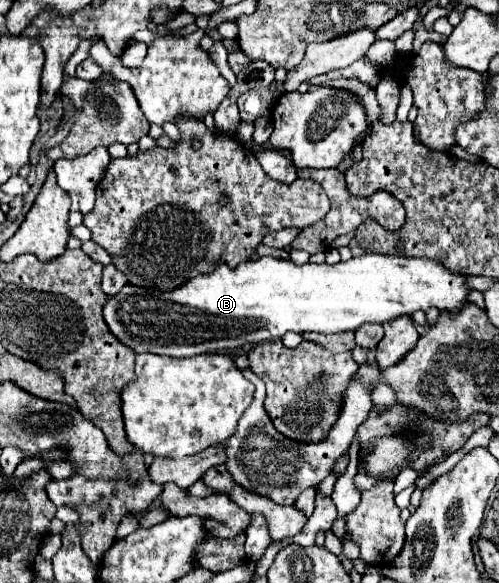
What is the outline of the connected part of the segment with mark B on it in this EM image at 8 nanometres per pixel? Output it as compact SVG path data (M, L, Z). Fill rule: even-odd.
M367 253L363 257L353 257L347 263L339 261L335 265L327 265L327 263L321 263L321 265L313 265L313 263L295 265L293 261L281 261L281 259L273 259L273 257L261 257L257 261L245 261L245 263L237 265L235 271L229 269L225 263L221 263L221 265L217 265L217 269L213 273L209 273L209 275L197 275L195 279L187 281L185 285L181 285L181 287L177 287L173 291L167 291L167 293L161 293L161 291L155 291L155 289L143 289L143 287L135 287L135 285L125 285L119 295L107 299L107 305L103 309L103 317L105 317L105 323L109 325L111 333L123 345L131 347L135 353L155 353L155 355L165 355L165 357L193 357L193 355L201 355L201 353L215 353L215 351L239 347L239 345L245 345L245 343L261 343L261 341L279 339L287 331L295 331L295 333L305 333L305 331L337 333L337 331L349 331L349 329L355 331L355 329L359 329L365 323L381 323L383 325L383 323L393 321L393 319L403 317L403 315L411 317L415 311L427 313L427 309L431 309L431 307L439 309L441 313L455 315L455 313L459 313L467 305L469 291L471 291L471 287L467 285L467 277L465 275L449 271L441 263L425 259L425 257L403 257L403 255L375 255L375 253Z

